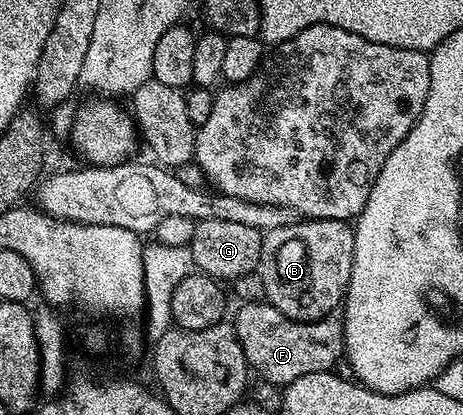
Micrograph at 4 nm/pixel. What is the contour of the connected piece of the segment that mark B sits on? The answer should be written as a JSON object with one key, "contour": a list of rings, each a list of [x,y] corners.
{"contour":[[[302,218],[265,233],[256,269],[262,275],[265,299],[293,320],[322,320],[337,313],[346,299],[353,253],[354,229],[345,220]]]}

